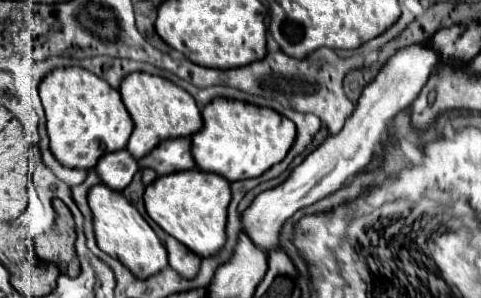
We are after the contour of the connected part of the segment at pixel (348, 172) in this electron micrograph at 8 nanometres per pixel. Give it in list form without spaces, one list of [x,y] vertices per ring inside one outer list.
[[[425,43],[397,51],[397,55],[393,55],[389,63],[377,73],[377,77],[363,89],[359,103],[353,115],[347,119],[343,131],[337,135],[329,135],[325,143],[321,143],[299,167],[293,169],[285,183],[261,193],[253,201],[253,205],[243,213],[241,221],[247,235],[251,235],[251,239],[263,251],[273,251],[283,223],[295,211],[309,207],[315,201],[337,191],[351,175],[359,173],[371,161],[377,145],[381,143],[381,135],[389,125],[389,119],[393,119],[397,113],[401,113],[413,103],[437,63],[437,53],[433,53],[433,49],[427,49]]]

